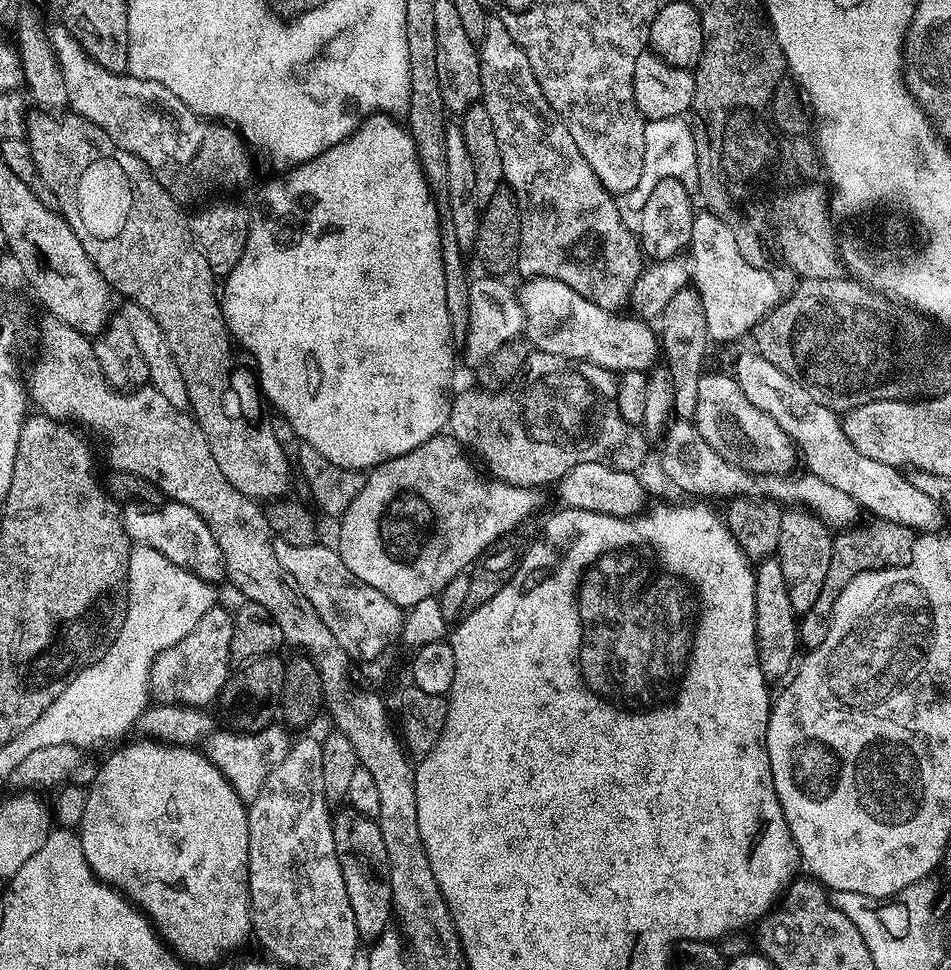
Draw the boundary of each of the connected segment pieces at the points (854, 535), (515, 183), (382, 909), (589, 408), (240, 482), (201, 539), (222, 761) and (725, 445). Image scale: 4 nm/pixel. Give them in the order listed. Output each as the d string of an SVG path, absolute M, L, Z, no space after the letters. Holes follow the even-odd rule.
M868 518L865 524L860 522L855 526L837 531L832 542L830 567L822 582L822 591L818 593L814 606L810 606L810 610L803 613L798 620L801 645L811 650L822 646L822 642L826 642L828 622L834 610L834 602L838 602L838 594L842 594L850 578L858 578L858 574L873 572L879 568L897 568L903 564L909 564L914 554L914 542L917 535L913 528L879 518Z
M489 19L488 29L484 39L479 41L478 51L480 54L480 77L482 78L482 103L490 114L490 122L494 122L494 138L498 138L498 150L502 154L504 184L512 189L513 196L520 204L522 238L520 239L520 257L516 263L519 275L526 276L524 278L564 282L566 286L570 286L570 290L578 290L578 294L582 294L582 298L586 298L598 306L609 310L620 310L622 306L624 308L629 303L629 296L635 280L642 273L642 263L640 264L642 249L633 229L631 232L624 225L624 220L620 217L620 208L616 205L619 203L614 199L612 193L602 186L602 182L598 182L598 178L594 174L594 170L590 170L586 158L582 158L582 150L578 150L578 145L574 143L574 134L570 134L570 130L564 125L564 119L553 110L550 102L546 102L546 94L542 94L542 86L538 86L538 78L534 78L534 70L530 70L530 58L526 58L522 46L518 46L518 42L514 42L514 38L510 38L510 30L506 30L506 26L502 26L500 19Z
M347 806L341 808L340 813L332 816L334 850L338 854L338 866L342 866L342 882L346 882L346 895L354 909L360 939L371 942L389 927L388 916L393 913L386 845L382 842L380 825L373 817L358 814L358 810Z
M533 351L527 362L524 363L524 370L519 378L509 387L504 388L501 392L486 392L483 390L475 390L476 392L464 392L460 397L453 399L450 404L450 411L446 419L446 428L453 440L465 449L477 452L484 459L484 464L489 468L491 475L500 483L514 488L530 488L533 490L539 489L539 484L555 485L560 481L567 472L574 466L578 466L582 462L602 462L608 464L611 468L617 468L623 472L636 472L644 464L644 459L648 456L648 444L644 441L645 433L641 431L635 424L628 424L627 421L619 414L607 416L604 413L604 404L600 401L600 396L594 389L588 385L588 380L580 372L575 372L573 365L567 360L558 358L554 354L546 354L545 352Z
M44 114L28 117L26 139L34 154L34 166L45 188L56 195L55 207L72 227L82 242L82 250L90 254L94 266L102 278L106 278L113 293L117 297L125 296L125 301L146 310L146 314L162 326L162 334L166 334L166 342L170 342L178 370L182 370L182 379L186 382L190 415L202 434L206 434L210 454L214 454L214 462L218 462L222 478L226 478L238 494L257 502L276 502L287 497L284 495L292 484L293 465L274 438L274 430L270 426L264 425L263 428L244 417L244 404L232 389L234 341L224 322L224 311L220 309L218 277L196 246L189 228L189 217L184 216L180 209L183 207L156 181L152 171L137 156L122 150L89 120L75 114L65 115L64 118L60 123L56 121L59 119Z
M165 502L158 508L128 504L122 515L128 537L136 544L158 550L158 554L170 558L174 566L182 566L209 586L219 585L219 580L223 581L227 577L228 567L224 564L222 550L218 550L218 542L214 542L214 534L210 534L210 526L206 526L206 522L194 514L190 506L175 502Z
M274 722L270 727L264 728L260 732L238 732L235 730L217 730L210 738L206 738L202 745L202 751L214 766L234 786L234 790L246 802L250 802L262 790L266 778L286 758L290 747L289 729ZM280 727L280 728L279 728Z
M705 371L698 382L694 411L696 429L726 462L757 474L788 474L797 467L796 445L772 418L748 401L731 375Z

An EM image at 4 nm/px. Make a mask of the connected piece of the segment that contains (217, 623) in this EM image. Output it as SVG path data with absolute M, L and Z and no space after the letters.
M223 606L206 610L206 614L202 614L202 622L198 622L182 642L164 650L152 663L150 692L159 703L202 708L219 697L230 675L228 664L233 663L230 654L230 638L234 638L232 617L233 613L227 612Z

